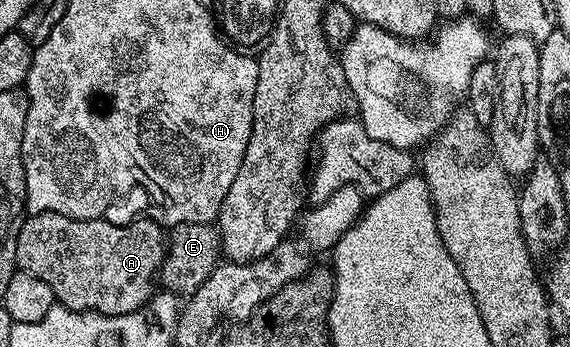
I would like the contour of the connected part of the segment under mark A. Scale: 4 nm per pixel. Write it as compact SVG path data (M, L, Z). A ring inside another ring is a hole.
M49 211L29 214L16 232L16 266L26 273L34 273L34 277L42 277L42 281L50 285L59 306L71 311L94 311L97 315L125 315L144 306L158 287L166 231L155 218L152 219L111 223L108 217L71 219Z

